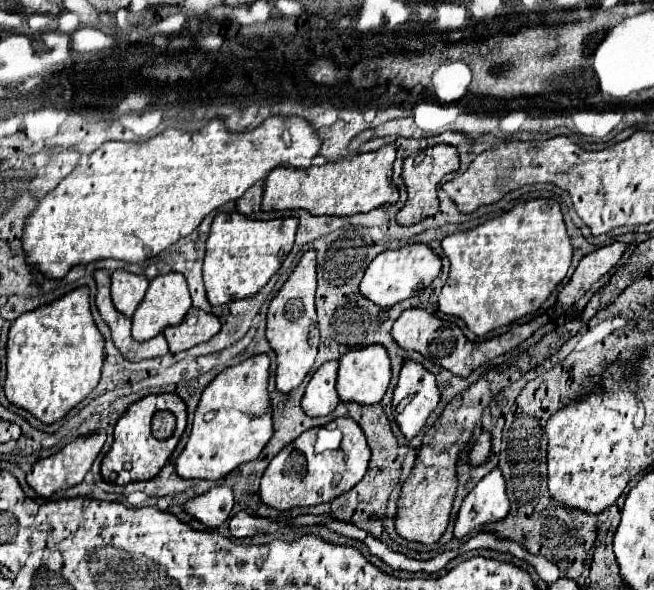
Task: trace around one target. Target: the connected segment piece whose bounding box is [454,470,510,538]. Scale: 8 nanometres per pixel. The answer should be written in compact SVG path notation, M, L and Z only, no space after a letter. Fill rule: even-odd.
M492 470L464 498L456 514L454 538L464 538L488 522L498 522L506 518L508 510L510 510L510 502L506 496L502 472Z

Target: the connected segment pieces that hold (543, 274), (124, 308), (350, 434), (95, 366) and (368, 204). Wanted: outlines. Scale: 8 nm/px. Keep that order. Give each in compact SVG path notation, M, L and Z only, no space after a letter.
M546 198L518 204L474 230L450 234L442 240L442 250L450 258L450 276L438 308L462 318L474 334L486 334L536 312L566 278L572 260L560 204Z
M124 270L112 272L112 302L116 310L130 318L142 302L148 284L150 280L142 274L130 274Z
M336 418L330 428L342 430L342 444L338 450L314 454L316 430L306 430L292 444L282 448L274 460L268 464L260 482L260 500L276 510L290 510L294 506L316 506L338 498L340 494L354 488L368 470L370 448L366 444L362 428L350 418Z
M82 286L12 322L6 342L4 394L10 404L28 410L44 424L52 424L96 388L102 362L104 338L90 314L88 286Z
M388 144L376 152L358 154L354 158L342 158L336 162L326 162L316 168L274 168L264 184L262 210L280 212L280 210L308 210L310 214L324 216L350 216L366 214L384 204L398 202L398 188L392 184L392 164L396 160L396 146Z

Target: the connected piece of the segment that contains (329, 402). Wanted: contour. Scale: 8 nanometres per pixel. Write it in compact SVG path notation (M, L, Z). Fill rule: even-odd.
M326 362L314 372L302 398L302 410L306 416L326 416L338 406L340 400L334 388L336 372L338 362Z

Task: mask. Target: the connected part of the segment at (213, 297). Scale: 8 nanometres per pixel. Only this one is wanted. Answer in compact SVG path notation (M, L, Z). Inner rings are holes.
M218 212L204 256L204 286L208 302L222 306L232 300L254 296L290 254L298 220L294 216L276 220L250 220L240 212Z

